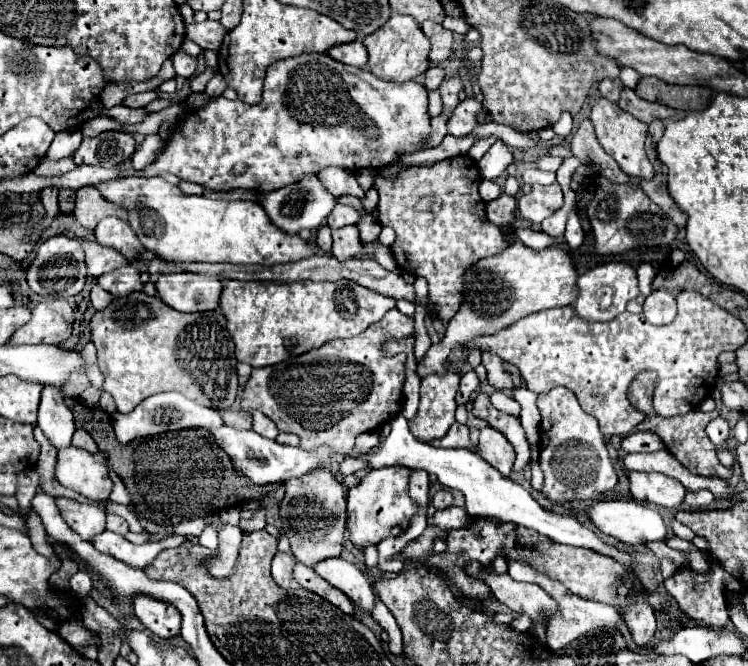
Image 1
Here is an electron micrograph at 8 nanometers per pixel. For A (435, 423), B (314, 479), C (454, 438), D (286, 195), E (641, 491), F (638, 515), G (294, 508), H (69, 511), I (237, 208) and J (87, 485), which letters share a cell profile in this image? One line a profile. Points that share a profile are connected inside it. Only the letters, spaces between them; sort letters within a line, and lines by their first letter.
A
B G
C
D
E
F
H
I
J

